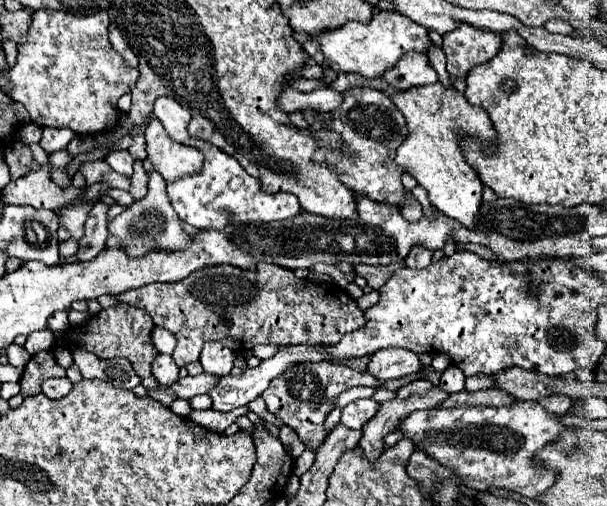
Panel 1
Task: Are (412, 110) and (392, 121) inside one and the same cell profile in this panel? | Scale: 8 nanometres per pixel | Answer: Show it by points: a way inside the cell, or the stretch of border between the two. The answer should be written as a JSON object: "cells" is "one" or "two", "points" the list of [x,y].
{"cells":"two","points":[[390,93],[394,105],[405,117],[409,129],[408,137],[398,147],[394,159],[404,171]]}

